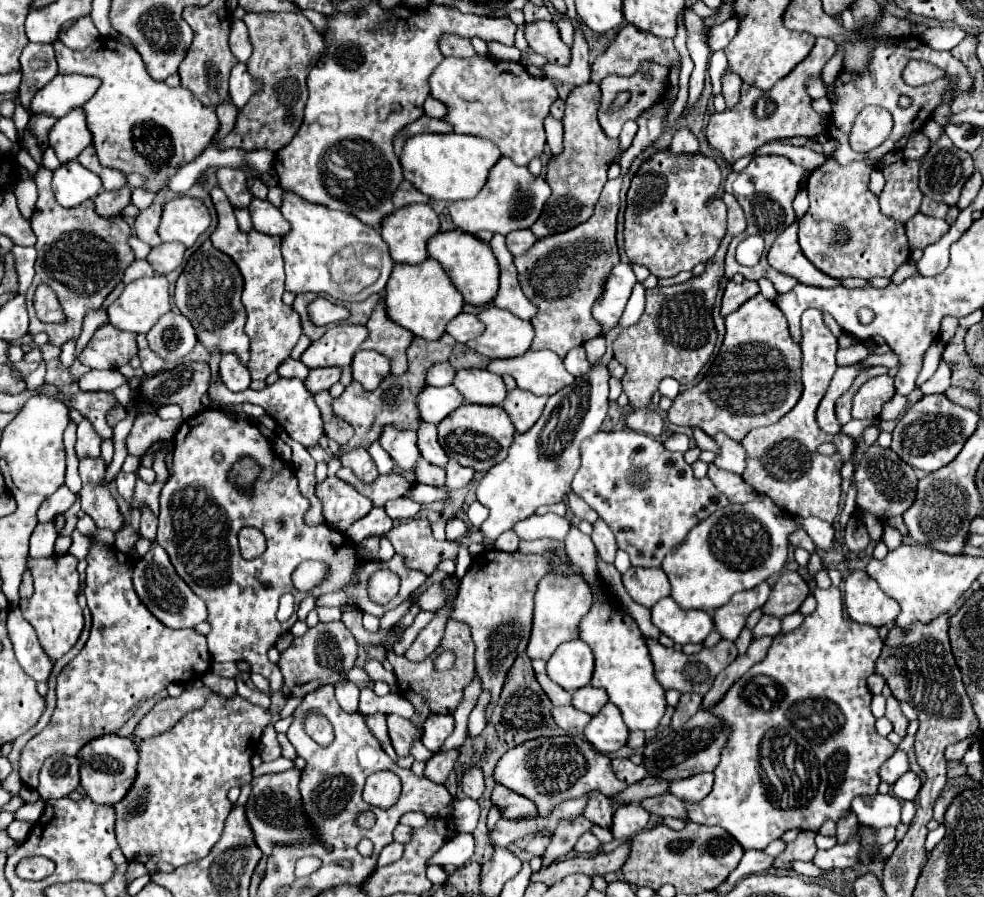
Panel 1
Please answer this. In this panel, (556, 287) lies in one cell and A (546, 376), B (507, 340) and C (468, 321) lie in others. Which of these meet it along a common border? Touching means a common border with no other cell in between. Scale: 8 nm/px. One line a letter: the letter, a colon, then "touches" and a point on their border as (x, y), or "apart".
A: touches (548, 349)
B: touches (533, 333)
C: apart

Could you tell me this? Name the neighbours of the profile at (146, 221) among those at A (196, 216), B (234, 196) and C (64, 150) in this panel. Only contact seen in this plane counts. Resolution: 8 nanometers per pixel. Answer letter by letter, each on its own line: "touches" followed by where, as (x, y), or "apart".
A: touches (158, 224)
B: apart
C: apart

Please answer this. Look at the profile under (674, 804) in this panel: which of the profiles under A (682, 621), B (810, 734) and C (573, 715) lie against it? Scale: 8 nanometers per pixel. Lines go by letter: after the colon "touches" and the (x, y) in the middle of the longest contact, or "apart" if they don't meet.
A: apart
B: touches (687, 812)
C: apart

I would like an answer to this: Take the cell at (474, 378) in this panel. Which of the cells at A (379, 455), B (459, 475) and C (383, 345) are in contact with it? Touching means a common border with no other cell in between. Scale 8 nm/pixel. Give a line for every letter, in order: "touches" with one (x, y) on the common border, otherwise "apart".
A: apart
B: apart
C: apart

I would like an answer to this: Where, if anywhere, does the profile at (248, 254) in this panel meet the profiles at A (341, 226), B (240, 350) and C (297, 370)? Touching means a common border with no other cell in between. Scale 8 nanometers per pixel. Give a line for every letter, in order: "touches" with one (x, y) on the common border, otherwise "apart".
A: touches (283, 263)
B: touches (241, 294)
C: touches (281, 363)

